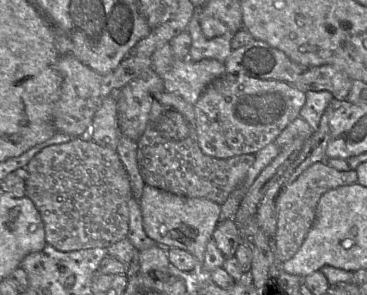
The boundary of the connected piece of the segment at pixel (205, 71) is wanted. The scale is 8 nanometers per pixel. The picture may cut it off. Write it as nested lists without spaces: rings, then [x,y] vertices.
[[[169,43],[157,48],[151,60],[151,68],[162,78],[165,91],[181,96],[192,105],[213,80],[226,73],[224,63],[215,59],[175,59]]]

